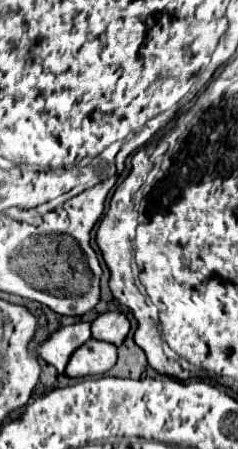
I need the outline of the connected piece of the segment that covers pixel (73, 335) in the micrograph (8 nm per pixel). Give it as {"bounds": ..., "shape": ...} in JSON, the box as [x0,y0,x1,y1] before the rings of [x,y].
{"bounds":[36,322,90,374],"shape":[[[88,322],[60,326],[44,342],[40,342],[36,346],[36,356],[42,358],[44,362],[52,364],[60,374],[64,374],[64,368],[68,364],[68,356],[80,344],[84,344],[88,338],[90,338],[90,324]]]}

